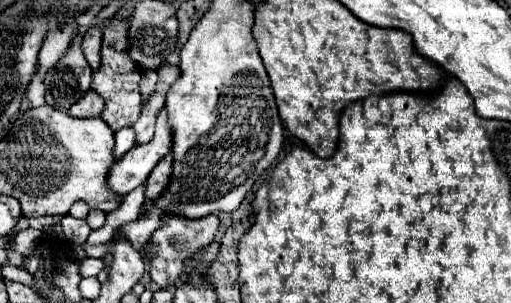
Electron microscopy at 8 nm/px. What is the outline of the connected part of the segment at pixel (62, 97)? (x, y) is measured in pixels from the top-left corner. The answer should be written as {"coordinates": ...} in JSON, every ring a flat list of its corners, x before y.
{"coordinates":[[81,33,71,41,67,53,45,77,47,105,67,111,91,87,91,67,81,53]]}

